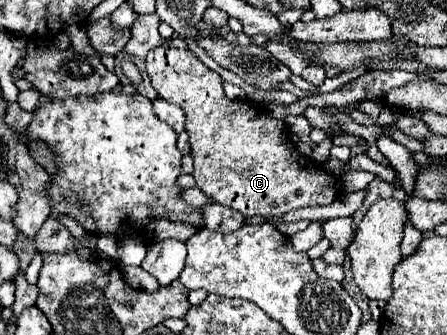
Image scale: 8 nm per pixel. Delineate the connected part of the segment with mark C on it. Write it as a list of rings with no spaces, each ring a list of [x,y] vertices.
[[[158,46],[150,50],[146,56],[146,72],[158,96],[184,110],[186,116],[184,128],[190,134],[196,186],[214,202],[234,208],[242,212],[246,218],[252,216],[282,218],[284,214],[298,208],[328,206],[336,200],[336,194],[340,194],[342,184],[340,176],[336,178],[328,174],[324,168],[316,170],[310,158],[302,156],[294,148],[294,144],[290,142],[290,132],[282,120],[268,116],[262,106],[252,106],[248,100],[226,98],[222,90],[222,78],[214,70],[206,68],[190,50]]]

